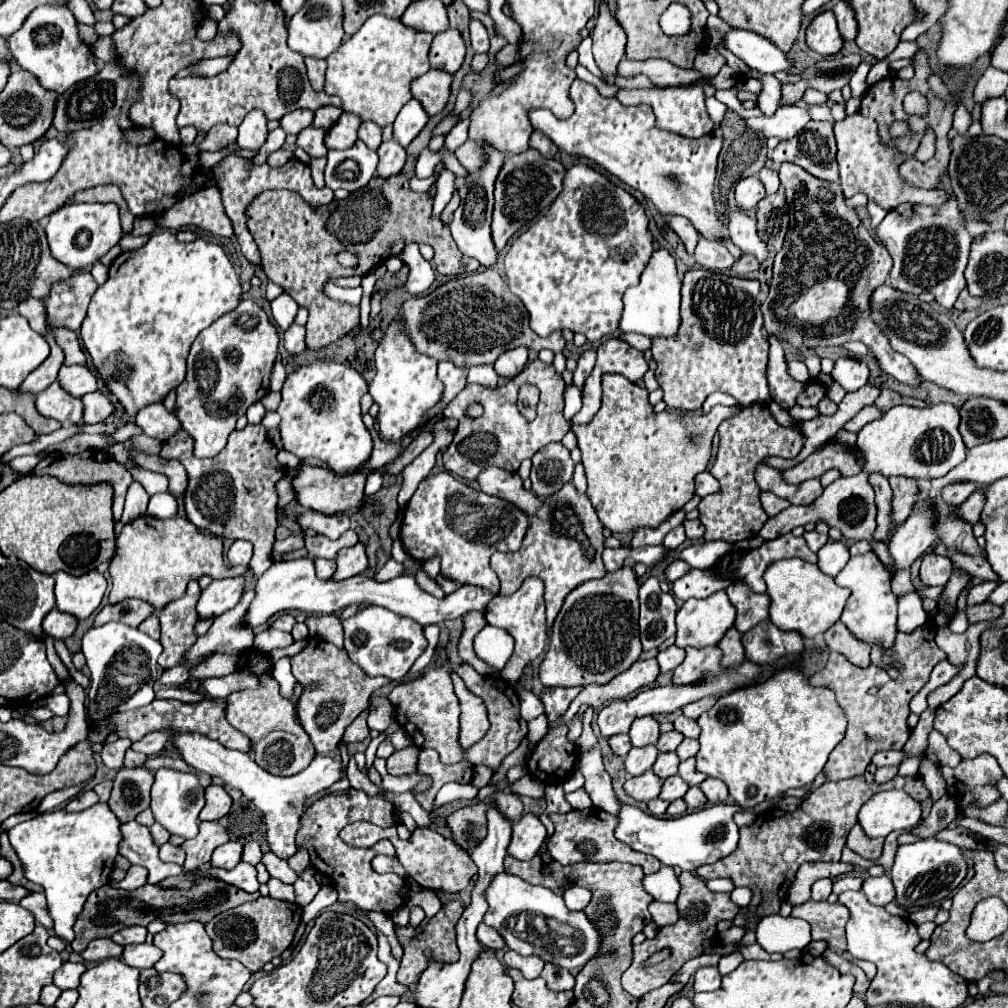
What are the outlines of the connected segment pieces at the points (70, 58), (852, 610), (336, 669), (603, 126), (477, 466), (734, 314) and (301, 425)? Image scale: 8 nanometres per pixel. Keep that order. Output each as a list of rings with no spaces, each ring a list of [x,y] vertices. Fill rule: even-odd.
[[[39,5],[23,23],[23,27],[9,37],[9,51],[23,71],[29,71],[37,81],[57,95],[73,87],[81,79],[89,79],[99,73],[95,57],[87,43],[79,37],[77,19],[69,7]]]
[[[873,551],[851,557],[845,569],[835,577],[835,583],[851,591],[847,607],[841,615],[841,623],[845,623],[859,641],[865,641],[871,647],[879,645],[881,653],[889,653],[897,635],[897,597],[891,591],[891,575],[879,557]]]
[[[307,637],[307,647],[291,657],[291,667],[295,679],[305,685],[299,697],[299,721],[311,737],[317,753],[333,751],[347,725],[351,725],[353,719],[357,719],[369,707],[369,697],[389,683],[387,677],[365,675],[359,665],[349,661],[345,649],[339,649],[319,637]]]
[[[581,79],[573,81],[569,99],[575,105],[569,119],[557,119],[547,109],[531,109],[531,125],[543,131],[561,151],[587,157],[617,175],[629,187],[639,189],[663,215],[687,217],[709,241],[729,239],[727,227],[719,219],[713,199],[717,155],[721,151],[723,137],[705,135],[701,139],[685,139],[681,135],[661,131],[655,127],[653,109],[649,109],[649,105],[621,105],[615,97],[599,95],[593,85]]]
[[[541,359],[531,361],[529,367],[523,369],[517,377],[509,379],[507,383],[495,389],[487,389],[475,383],[467,385],[443,411],[443,415],[453,415],[459,421],[455,439],[449,445],[449,449],[443,453],[445,469],[451,471],[453,475],[459,475],[471,481],[481,473],[481,469],[487,469],[491,465],[497,465],[507,471],[517,471],[523,459],[531,459],[547,443],[561,441],[565,433],[569,431],[569,423],[563,417],[563,389],[565,389],[565,381],[561,373],[555,371],[553,363],[549,365],[549,363],[543,363]],[[523,383],[533,383],[541,391],[537,417],[533,421],[527,421],[517,409],[517,393]],[[471,401],[479,401],[485,407],[485,413],[477,419],[465,417],[465,409]]]
[[[689,269],[683,279],[681,325],[677,337],[653,337],[657,381],[669,409],[699,411],[703,401],[716,392],[732,395],[743,407],[769,403],[767,353],[763,315],[759,307],[759,281],[737,279],[707,269]]]
[[[313,361],[297,367],[287,375],[281,389],[283,401],[277,409],[281,415],[279,429],[283,449],[291,451],[299,459],[317,457],[335,473],[351,473],[365,465],[373,451],[373,437],[361,421],[359,399],[363,393],[367,393],[367,383],[349,365]]]

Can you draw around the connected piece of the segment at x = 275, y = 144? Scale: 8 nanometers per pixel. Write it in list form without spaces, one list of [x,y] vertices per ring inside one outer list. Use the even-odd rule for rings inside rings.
[[[277,127],[277,129],[269,131],[267,141],[265,141],[265,145],[259,149],[259,155],[253,159],[253,163],[257,163],[257,165],[265,163],[265,159],[267,159],[267,155],[269,155],[269,153],[273,153],[273,151],[277,151],[277,149],[281,149],[281,147],[283,147],[285,137],[287,137],[287,133],[285,133],[281,127]]]

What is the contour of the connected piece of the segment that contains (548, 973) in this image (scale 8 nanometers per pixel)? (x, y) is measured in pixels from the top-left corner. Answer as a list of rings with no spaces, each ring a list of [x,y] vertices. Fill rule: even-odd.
[[[545,963],[541,977],[547,981],[549,989],[553,989],[553,991],[567,991],[567,989],[575,987],[575,977],[567,969],[555,967],[553,963]]]

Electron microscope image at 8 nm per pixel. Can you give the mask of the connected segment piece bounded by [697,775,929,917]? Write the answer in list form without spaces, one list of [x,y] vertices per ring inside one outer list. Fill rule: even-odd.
[[[863,775],[827,781],[815,789],[795,811],[783,811],[779,807],[767,809],[757,815],[755,823],[741,827],[741,839],[737,849],[713,865],[703,865],[697,869],[701,879],[729,877],[735,887],[749,887],[753,891],[753,901],[747,907],[751,915],[765,917],[779,913],[779,905],[787,897],[787,889],[795,879],[795,873],[805,861],[839,861],[845,847],[845,837],[849,829],[857,823],[857,813],[865,801],[875,793],[887,789],[905,789],[915,799],[929,799],[929,789],[923,785],[921,775],[913,777],[893,777],[887,783],[867,783]],[[797,851],[797,855],[795,855]]]

